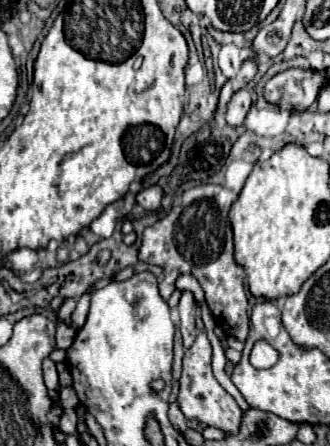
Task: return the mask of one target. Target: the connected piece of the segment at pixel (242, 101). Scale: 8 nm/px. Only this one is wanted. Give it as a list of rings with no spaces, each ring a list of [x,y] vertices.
[[[246,88],[238,90],[238,92],[232,96],[232,100],[228,102],[226,122],[228,122],[230,126],[242,126],[246,114],[248,114],[248,110],[250,110],[250,106],[252,106],[252,96],[250,96],[250,92],[248,92]]]

